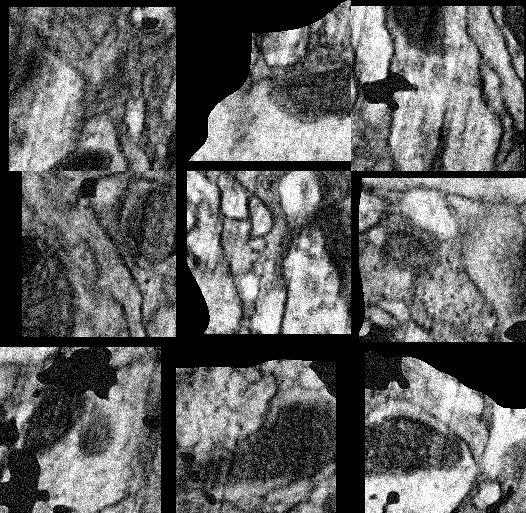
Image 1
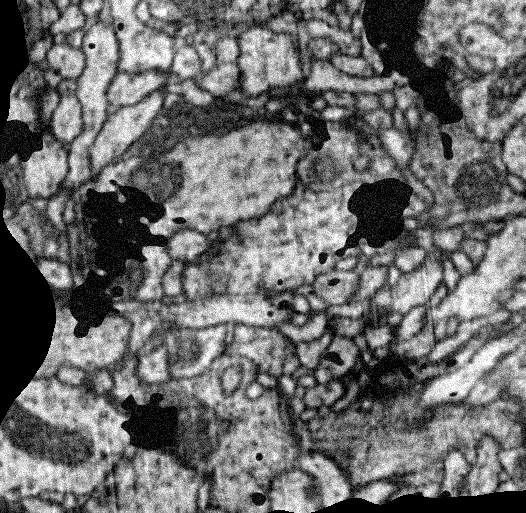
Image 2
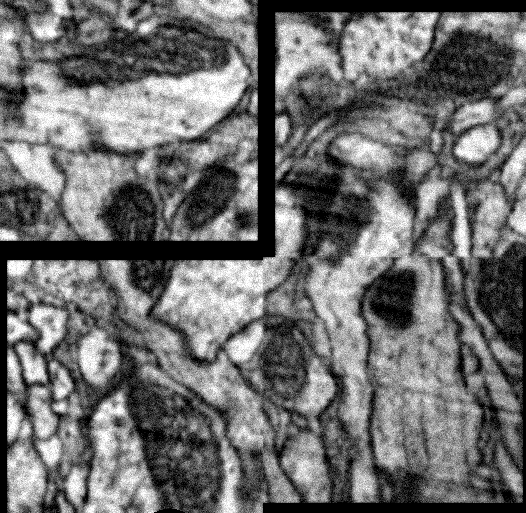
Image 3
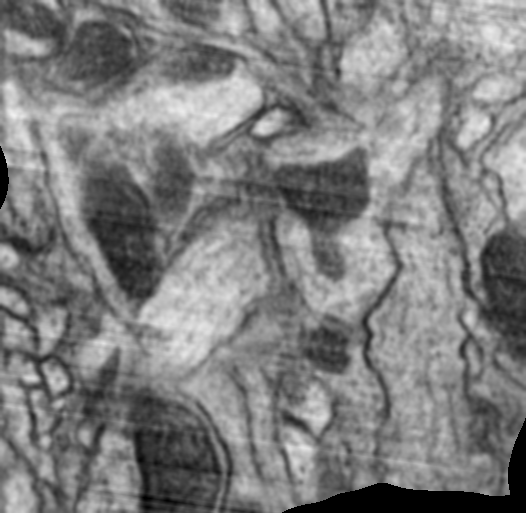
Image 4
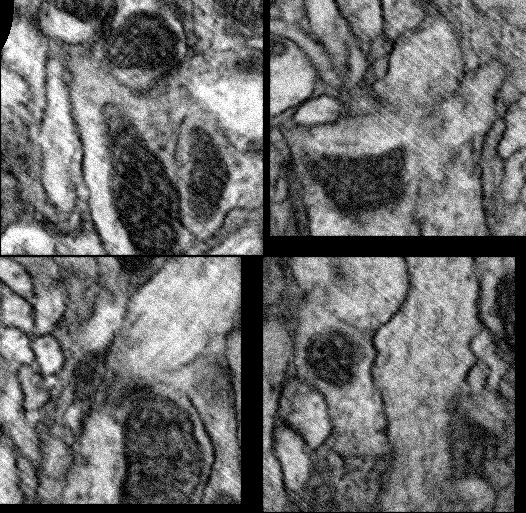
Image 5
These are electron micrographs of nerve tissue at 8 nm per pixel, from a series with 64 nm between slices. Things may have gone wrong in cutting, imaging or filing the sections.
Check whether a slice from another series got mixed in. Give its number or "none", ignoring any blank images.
2

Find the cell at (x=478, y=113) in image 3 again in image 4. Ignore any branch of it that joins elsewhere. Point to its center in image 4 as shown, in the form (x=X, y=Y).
(x=497, y=88)

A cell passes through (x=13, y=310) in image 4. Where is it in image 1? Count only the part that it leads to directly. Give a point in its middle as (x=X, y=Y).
(x=377, y=316)

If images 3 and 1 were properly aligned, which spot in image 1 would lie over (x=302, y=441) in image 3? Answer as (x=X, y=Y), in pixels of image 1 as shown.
(x=168, y=308)

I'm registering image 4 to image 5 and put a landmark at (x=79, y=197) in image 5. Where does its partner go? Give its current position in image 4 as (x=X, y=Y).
(x=47, y=212)

